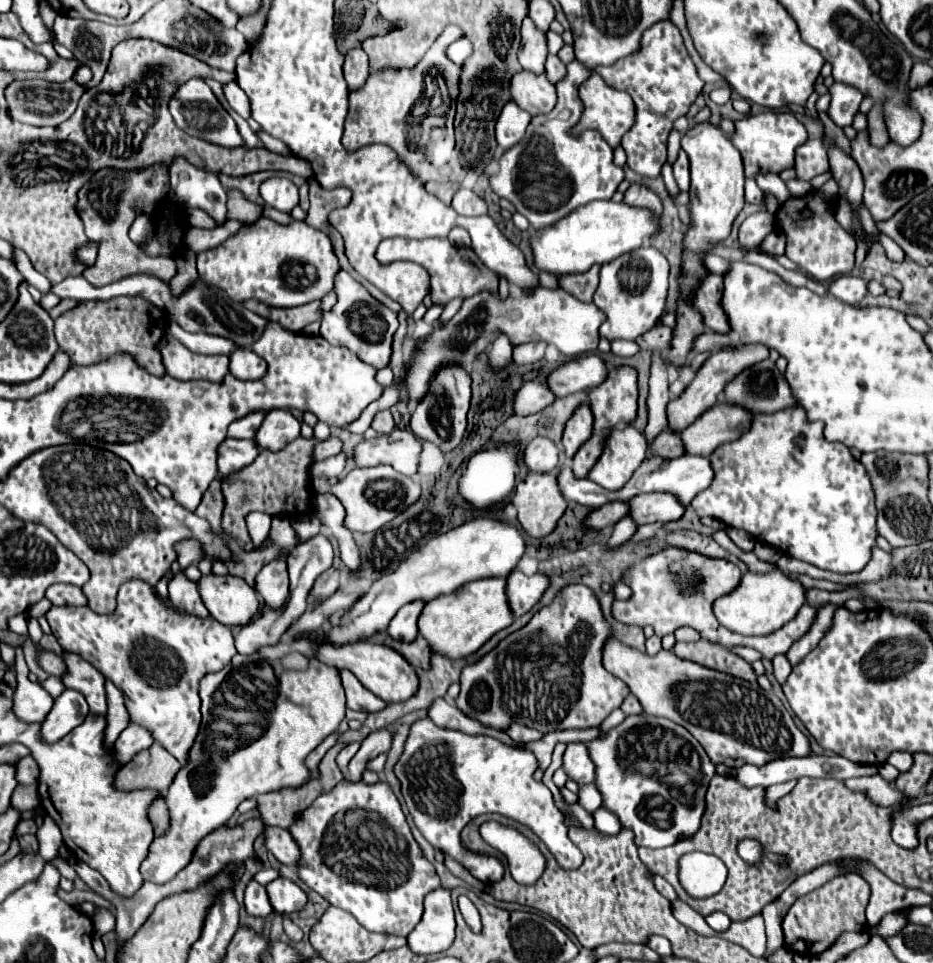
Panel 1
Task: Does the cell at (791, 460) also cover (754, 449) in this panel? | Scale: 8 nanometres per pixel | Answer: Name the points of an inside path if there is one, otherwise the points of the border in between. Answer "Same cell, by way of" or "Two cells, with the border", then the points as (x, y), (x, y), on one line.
Same cell, by way of (773, 455)

